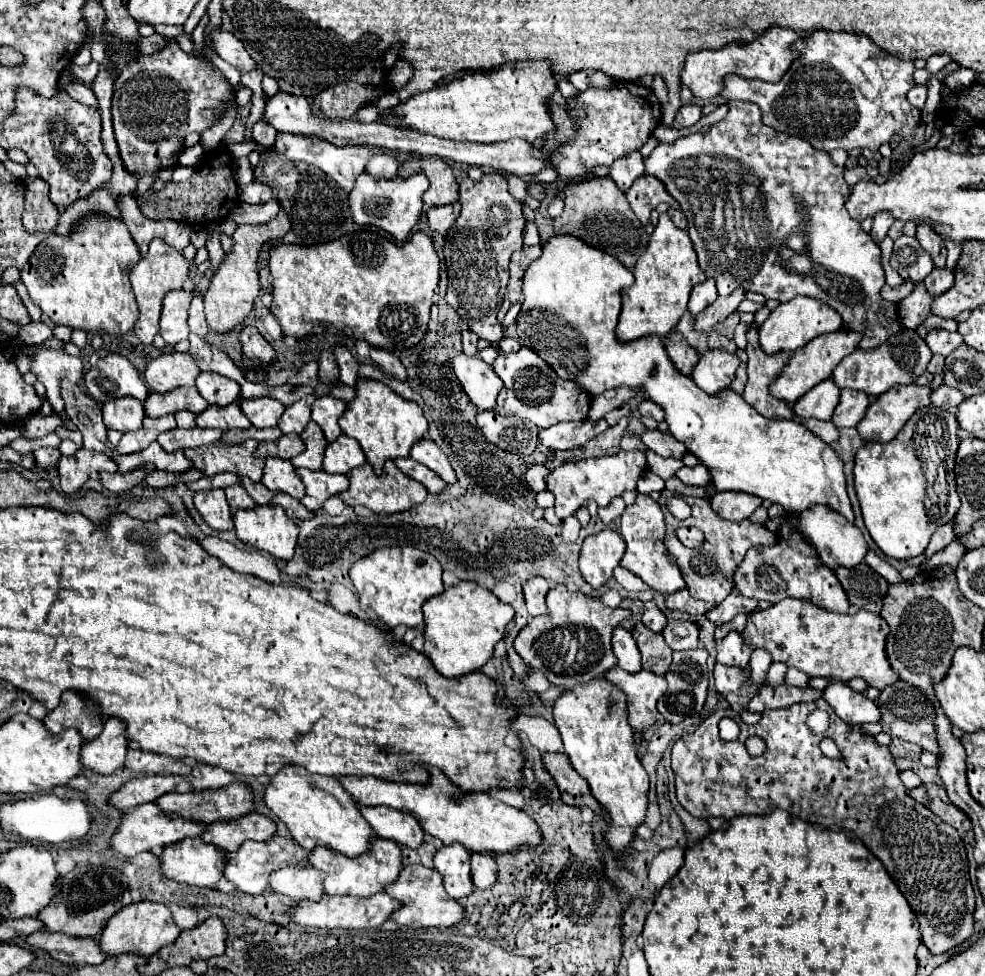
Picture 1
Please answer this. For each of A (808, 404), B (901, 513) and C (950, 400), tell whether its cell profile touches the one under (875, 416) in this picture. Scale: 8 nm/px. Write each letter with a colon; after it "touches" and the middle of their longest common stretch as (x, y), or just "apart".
A: apart
B: touches (901, 427)
C: touches (930, 395)

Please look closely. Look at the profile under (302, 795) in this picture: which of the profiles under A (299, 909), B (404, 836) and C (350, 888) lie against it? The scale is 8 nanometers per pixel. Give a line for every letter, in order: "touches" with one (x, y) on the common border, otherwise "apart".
A: apart
B: touches (366, 820)
C: touches (341, 853)

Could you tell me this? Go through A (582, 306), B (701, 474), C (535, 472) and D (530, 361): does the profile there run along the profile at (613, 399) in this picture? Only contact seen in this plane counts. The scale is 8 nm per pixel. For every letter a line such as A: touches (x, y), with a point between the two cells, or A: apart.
A: touches (619, 386)
B: apart
C: apart
D: touches (589, 408)

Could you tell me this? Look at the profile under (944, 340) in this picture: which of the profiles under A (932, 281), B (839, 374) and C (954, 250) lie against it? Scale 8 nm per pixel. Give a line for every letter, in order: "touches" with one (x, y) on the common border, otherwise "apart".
A: apart
B: touches (927, 346)
C: apart

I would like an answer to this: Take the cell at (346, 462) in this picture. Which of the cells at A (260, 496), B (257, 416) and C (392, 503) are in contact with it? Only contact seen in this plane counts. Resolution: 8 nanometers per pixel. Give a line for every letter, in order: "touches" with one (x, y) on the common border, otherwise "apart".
A: apart
B: apart
C: touches (356, 466)

